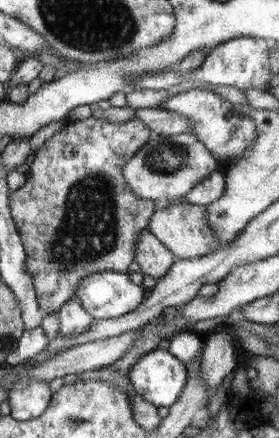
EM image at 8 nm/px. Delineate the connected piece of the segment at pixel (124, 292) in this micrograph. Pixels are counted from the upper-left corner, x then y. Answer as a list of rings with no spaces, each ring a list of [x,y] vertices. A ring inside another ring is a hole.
[[[102,271],[91,274],[79,281],[75,297],[81,302],[85,311],[94,319],[111,319],[131,313],[137,309],[143,298],[147,295],[144,287],[133,283],[128,272],[119,273],[116,271]]]

